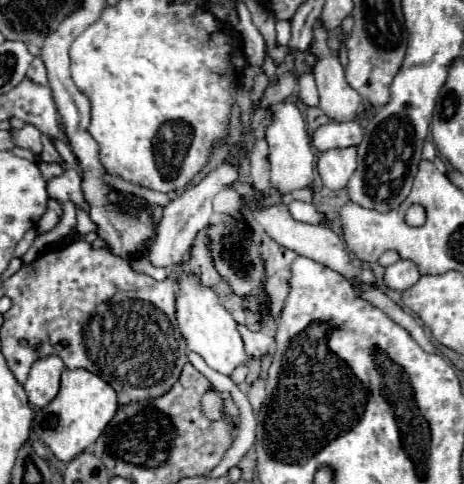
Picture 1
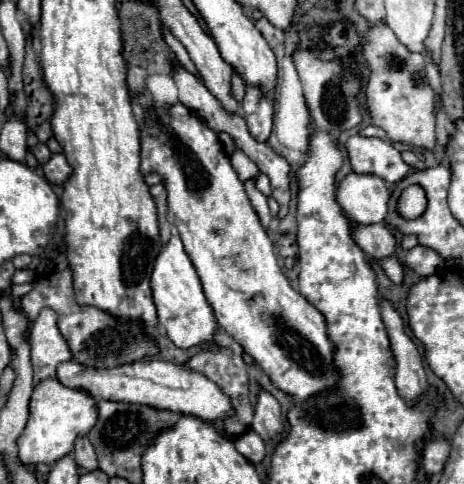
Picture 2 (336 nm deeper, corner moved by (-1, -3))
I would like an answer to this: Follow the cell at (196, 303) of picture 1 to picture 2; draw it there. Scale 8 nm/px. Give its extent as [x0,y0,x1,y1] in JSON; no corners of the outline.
[150,234,216,348]

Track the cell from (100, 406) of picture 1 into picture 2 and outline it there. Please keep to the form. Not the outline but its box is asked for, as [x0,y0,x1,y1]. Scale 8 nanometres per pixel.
[18,378,96,466]

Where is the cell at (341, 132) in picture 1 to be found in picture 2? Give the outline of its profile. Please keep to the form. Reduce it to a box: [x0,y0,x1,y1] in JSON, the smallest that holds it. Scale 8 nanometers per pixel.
[346,136,412,182]

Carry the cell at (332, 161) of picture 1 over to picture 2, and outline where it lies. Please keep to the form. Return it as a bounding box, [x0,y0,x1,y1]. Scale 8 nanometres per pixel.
[338,174,390,224]

